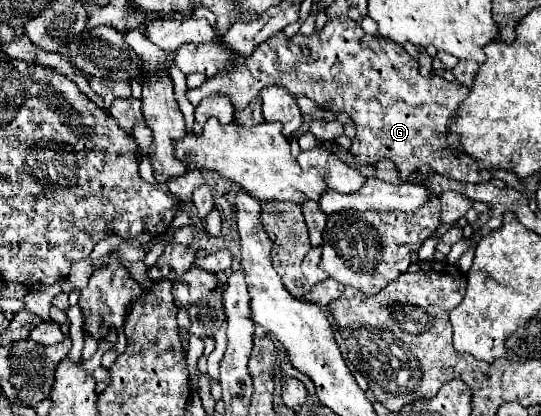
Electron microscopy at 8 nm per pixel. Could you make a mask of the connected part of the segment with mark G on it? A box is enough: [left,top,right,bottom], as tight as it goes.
[186,16,490,182]

